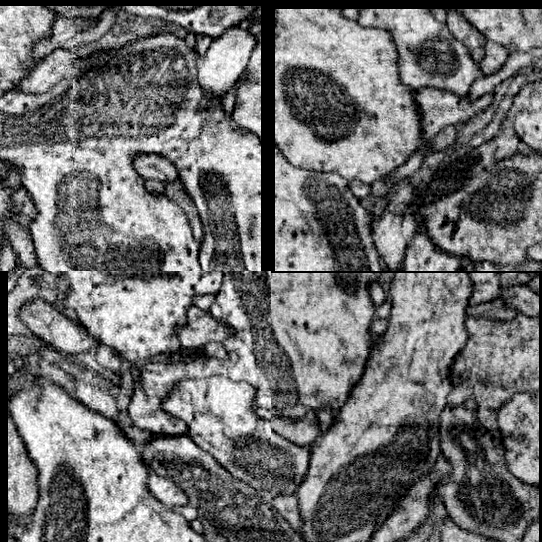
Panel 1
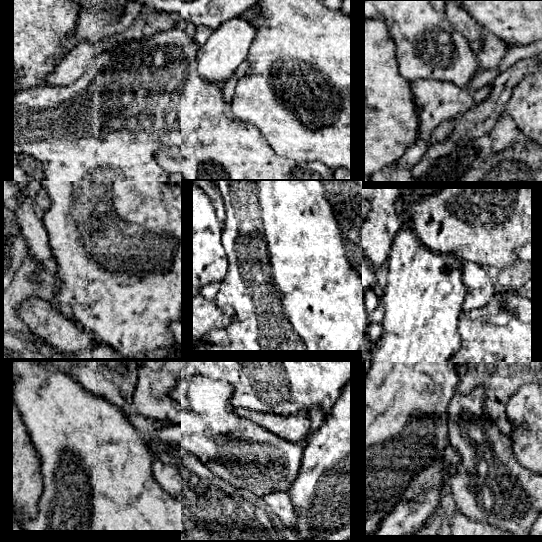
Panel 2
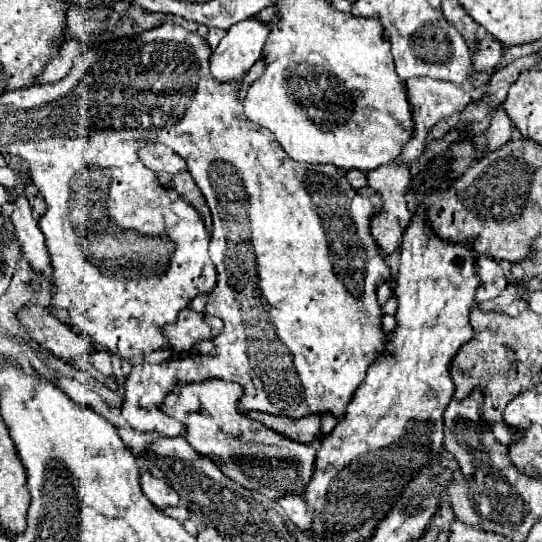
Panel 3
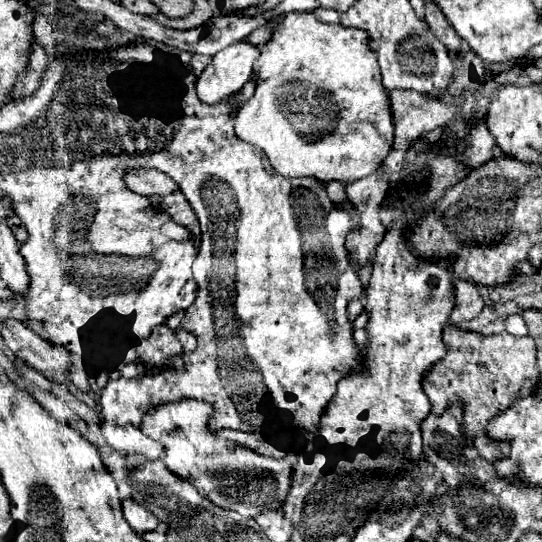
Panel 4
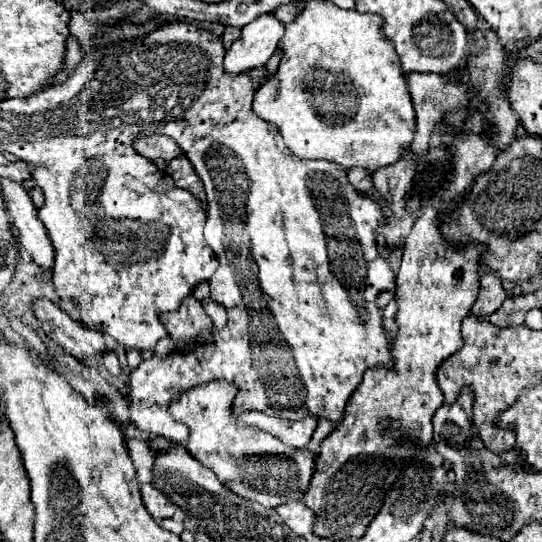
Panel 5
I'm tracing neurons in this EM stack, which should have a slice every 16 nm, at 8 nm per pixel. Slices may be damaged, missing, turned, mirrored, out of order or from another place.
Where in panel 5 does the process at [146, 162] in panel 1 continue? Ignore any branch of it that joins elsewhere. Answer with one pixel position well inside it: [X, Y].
[157, 147]

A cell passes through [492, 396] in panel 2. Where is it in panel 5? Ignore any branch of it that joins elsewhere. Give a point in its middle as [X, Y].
[495, 364]

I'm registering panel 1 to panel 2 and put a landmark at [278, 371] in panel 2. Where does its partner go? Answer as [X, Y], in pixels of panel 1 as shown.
[286, 375]

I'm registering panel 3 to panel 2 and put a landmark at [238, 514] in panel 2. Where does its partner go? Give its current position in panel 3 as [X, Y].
[250, 516]

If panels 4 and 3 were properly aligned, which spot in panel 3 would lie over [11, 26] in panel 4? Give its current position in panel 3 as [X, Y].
[45, 16]

